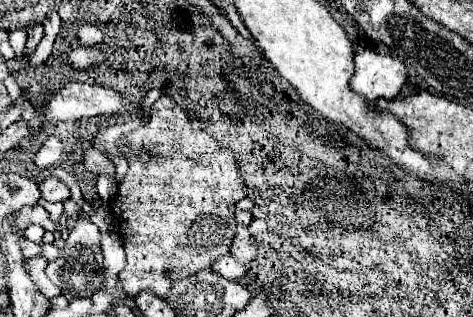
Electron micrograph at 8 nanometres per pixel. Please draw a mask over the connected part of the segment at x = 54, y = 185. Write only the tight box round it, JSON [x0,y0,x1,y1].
[39,177,71,203]

